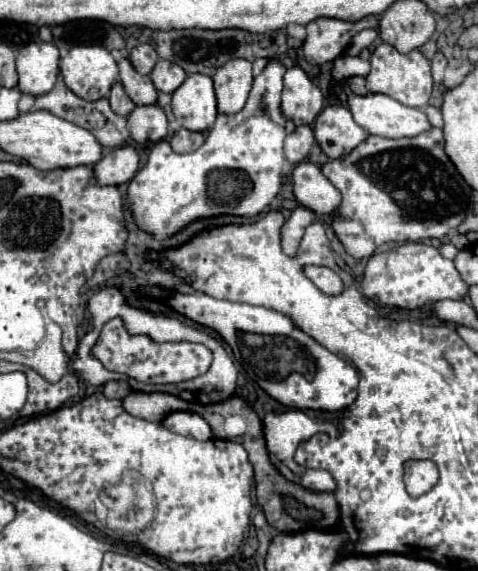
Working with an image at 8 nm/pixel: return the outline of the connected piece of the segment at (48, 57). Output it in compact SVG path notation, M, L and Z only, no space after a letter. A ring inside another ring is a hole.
M31 42L17 56L17 88L23 94L47 94L59 74L59 50L47 42Z

